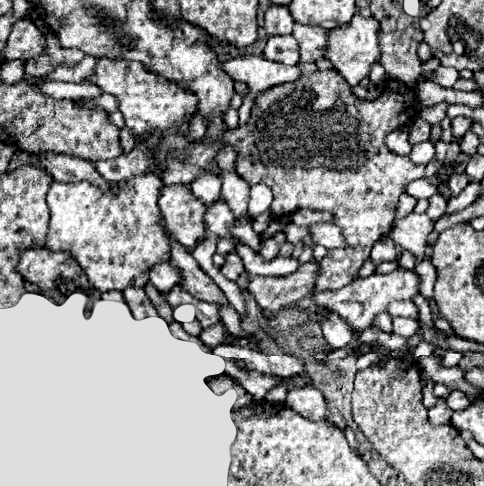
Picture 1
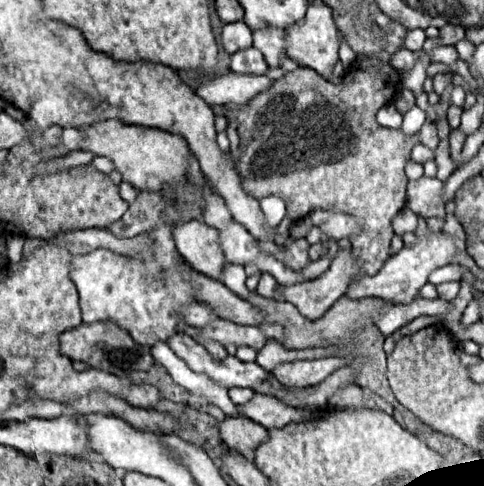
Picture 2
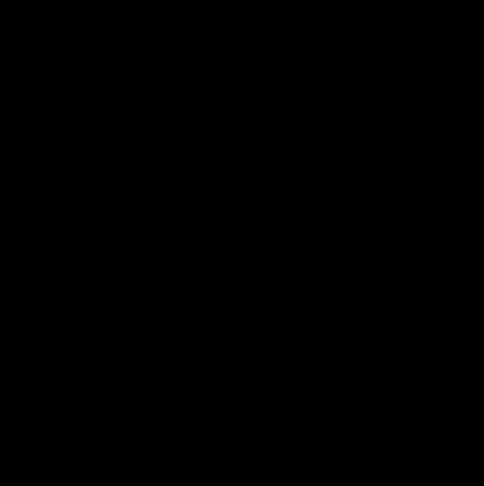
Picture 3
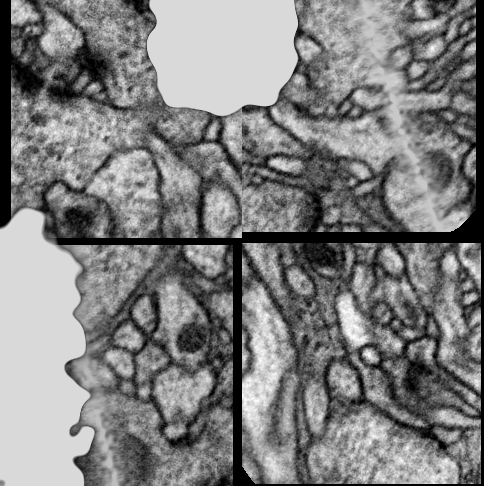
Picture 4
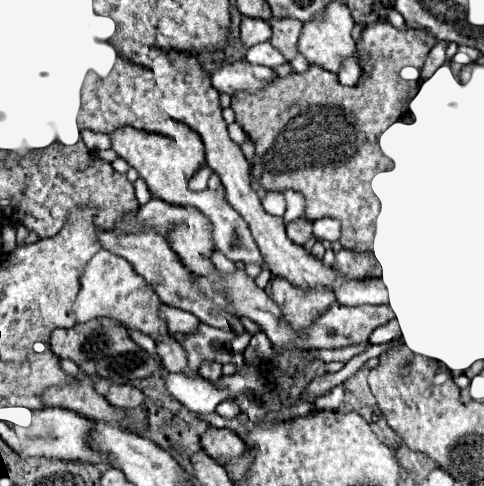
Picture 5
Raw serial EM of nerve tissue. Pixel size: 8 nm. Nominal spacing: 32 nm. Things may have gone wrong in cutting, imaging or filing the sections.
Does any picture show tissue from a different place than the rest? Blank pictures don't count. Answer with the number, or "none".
none

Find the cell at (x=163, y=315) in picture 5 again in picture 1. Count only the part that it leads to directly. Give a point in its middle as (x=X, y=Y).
(x=163, y=276)

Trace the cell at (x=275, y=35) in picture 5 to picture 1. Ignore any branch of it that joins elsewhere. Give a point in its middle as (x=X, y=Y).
(x=312, y=39)

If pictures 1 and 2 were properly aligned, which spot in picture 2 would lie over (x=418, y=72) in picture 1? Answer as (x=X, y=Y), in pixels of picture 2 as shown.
(x=386, y=44)

